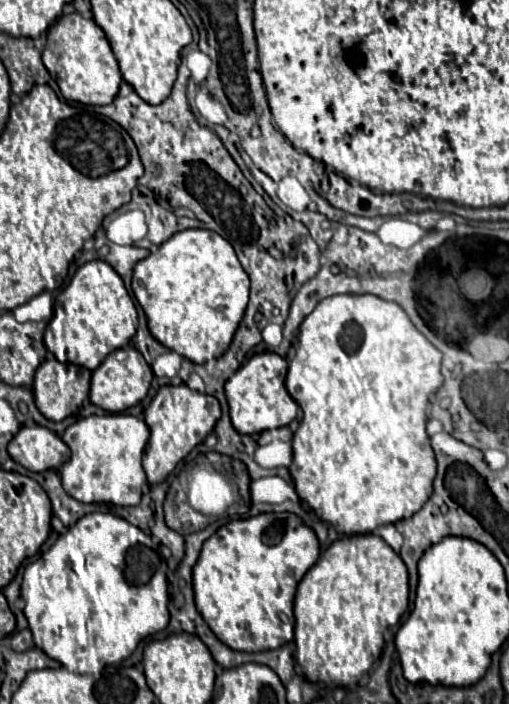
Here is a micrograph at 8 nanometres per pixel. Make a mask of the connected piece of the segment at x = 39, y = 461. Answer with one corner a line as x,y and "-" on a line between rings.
34,424
18,430
8,444
8,454
26,470
44,472
58,470
70,458
70,448
58,434

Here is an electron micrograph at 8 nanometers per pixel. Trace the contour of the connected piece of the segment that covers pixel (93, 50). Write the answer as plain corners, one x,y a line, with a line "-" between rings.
78,12
58,18
48,30
48,42
42,52
42,62
56,80
66,100
82,104
110,104
118,94
122,74
112,48
92,18
82,18

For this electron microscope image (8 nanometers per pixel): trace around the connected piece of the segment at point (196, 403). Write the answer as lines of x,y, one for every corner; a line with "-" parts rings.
186,384
162,386
144,412
144,420
150,428
150,440
146,444
142,460
148,482
150,484
162,482
176,468
176,464
184,456
188,456
190,450
212,432
218,418
220,418
220,402
214,396
190,390

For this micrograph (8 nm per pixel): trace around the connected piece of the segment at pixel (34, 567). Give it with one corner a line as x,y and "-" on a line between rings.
86,514
24,570
24,614
34,634
34,644
76,674
98,672
108,664
128,658
140,640
168,626
166,570
168,566
160,556
158,544
140,528
114,514

